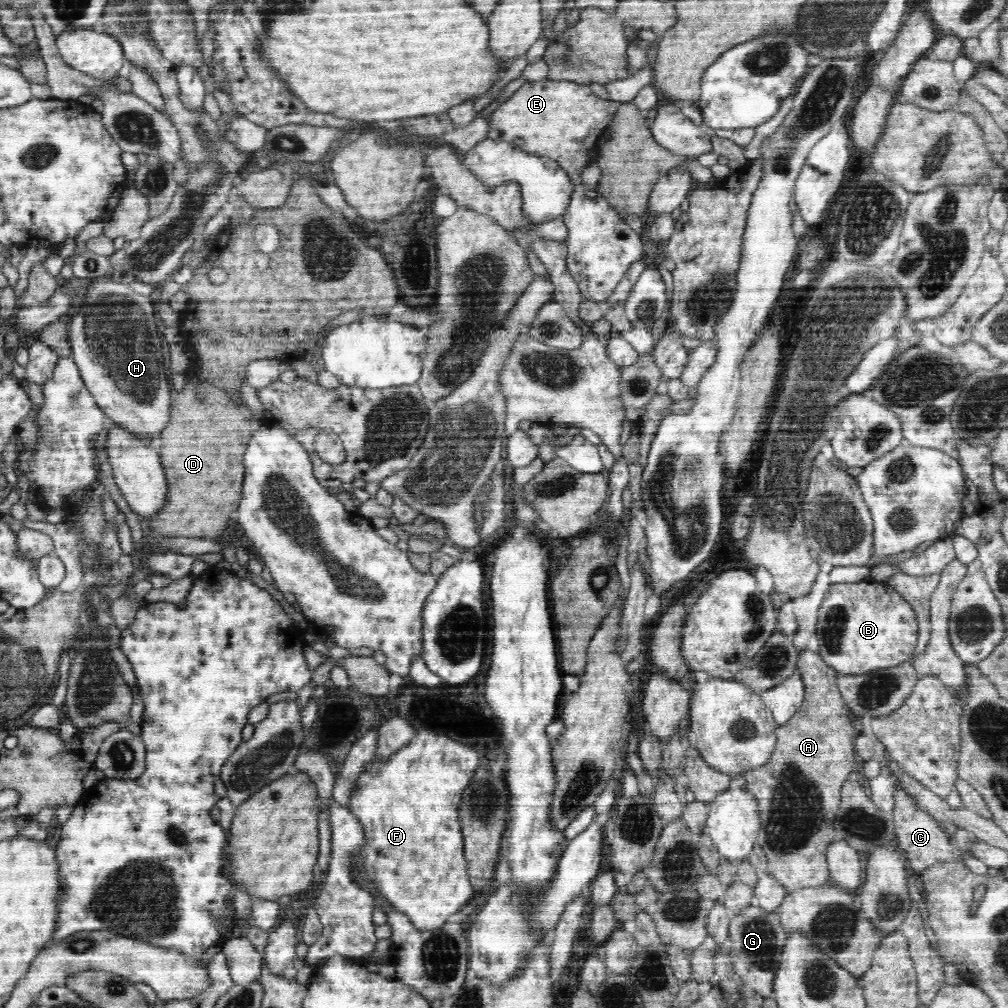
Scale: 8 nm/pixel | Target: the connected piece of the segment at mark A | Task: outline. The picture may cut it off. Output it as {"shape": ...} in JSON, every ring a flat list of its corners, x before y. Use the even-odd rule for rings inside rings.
{"shape":[[807,648,800,651,798,655,797,673,801,676,805,686,803,705,786,724,778,725,776,728,777,742,772,758,766,764,768,770,764,772,764,767,759,767,742,774,742,777,746,779,744,790,748,790,758,801,761,828,757,836,757,843,763,848,767,858,767,874,780,881,788,894,804,888,831,884,826,854,832,841,837,839,846,841,865,856,878,844,885,844,890,850,894,849,889,842,896,839,891,812,887,812,888,819,884,822,882,818,876,818,878,814,862,813,866,806,864,802,868,802,864,798,865,790,862,790,863,786,860,786,858,782,849,780,850,772,856,770,854,758,856,734,852,724,854,718,843,701,842,693,837,685,838,673,823,661,817,652],[841,792,844,796,842,804,848,806,844,808,848,810,847,814,837,814]]}

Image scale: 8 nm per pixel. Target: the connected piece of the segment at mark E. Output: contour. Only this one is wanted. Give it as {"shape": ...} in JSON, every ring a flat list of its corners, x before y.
{"shape":[[548,77,544,80,526,81,491,114,487,138,508,142,516,148,523,149,524,152,555,160,560,168,567,172,574,184,580,185,582,170,598,159,600,144,608,138,608,126,611,126,613,116,620,105,618,101,596,95,587,84,566,80,554,81,549,80]]}

